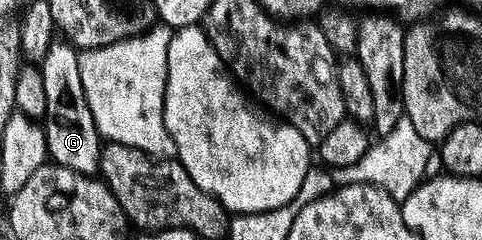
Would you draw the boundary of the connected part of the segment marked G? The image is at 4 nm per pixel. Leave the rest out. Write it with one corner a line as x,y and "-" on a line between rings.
54,41
50,49
46,49
46,57
38,64
42,73
42,89
46,89
46,113
42,126
48,146
48,159
51,162
62,165
66,169
74,169
74,173
95,176
100,169
102,140
99,129
94,125
94,113
90,113
90,105
82,89
82,73
78,69
79,60
77,48
67,41

